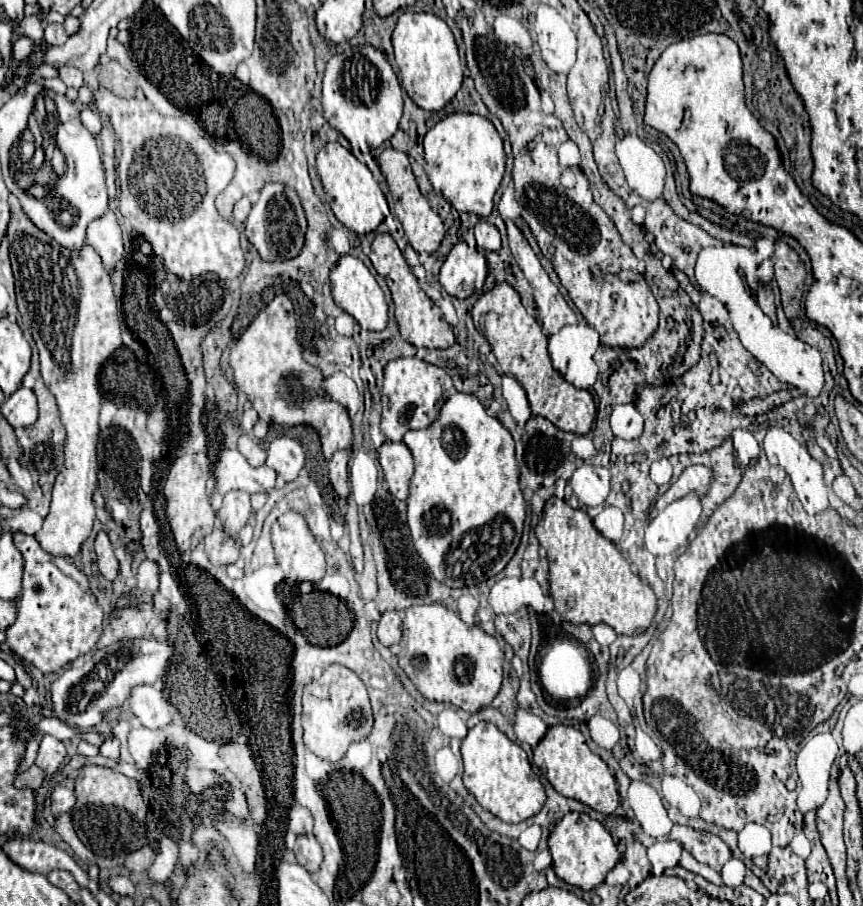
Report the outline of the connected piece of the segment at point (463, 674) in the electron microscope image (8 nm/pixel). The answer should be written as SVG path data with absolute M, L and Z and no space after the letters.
M414 605L404 611L398 663L426 699L452 703L468 713L476 713L498 695L502 661L504 651L492 635L478 625L466 625L444 605Z

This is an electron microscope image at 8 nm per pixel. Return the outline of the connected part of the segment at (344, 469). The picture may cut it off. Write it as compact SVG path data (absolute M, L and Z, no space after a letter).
M350 449L334 453L334 457L328 461L328 477L338 493L340 499L346 499L350 495L350 485L348 485L348 459L350 459Z

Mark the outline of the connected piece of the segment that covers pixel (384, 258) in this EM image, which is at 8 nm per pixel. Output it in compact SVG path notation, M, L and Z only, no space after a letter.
M388 233L376 235L372 241L372 251L370 251L370 261L374 269L386 279L394 305L396 305L396 321L400 327L402 337L416 345L416 347L428 347L428 349L446 349L454 345L454 333L452 327L446 325L446 319L440 309L434 309L434 303L428 299L428 295L420 289L414 273L410 271L410 265L406 263L404 255L400 253L396 241Z

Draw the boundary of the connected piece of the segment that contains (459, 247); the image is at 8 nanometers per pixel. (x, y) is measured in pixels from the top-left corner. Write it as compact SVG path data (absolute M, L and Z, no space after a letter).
M456 243L440 269L440 285L456 299L466 299L482 289L486 279L486 259L466 243Z

